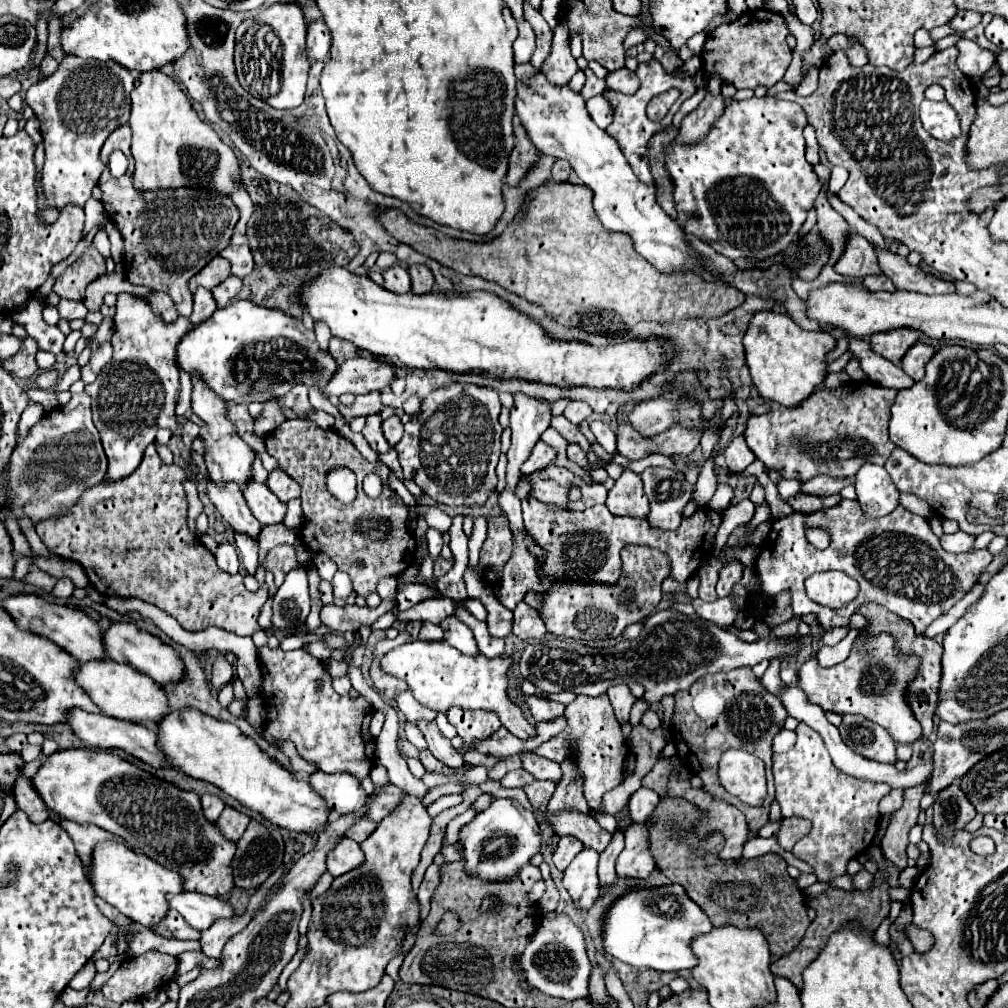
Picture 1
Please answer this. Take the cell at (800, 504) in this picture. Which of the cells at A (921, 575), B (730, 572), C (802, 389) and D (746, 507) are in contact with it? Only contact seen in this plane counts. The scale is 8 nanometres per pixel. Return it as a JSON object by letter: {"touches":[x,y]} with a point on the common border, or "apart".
{"A":{"touches":[818,509]},"B":"apart","C":"apart","D":"apart"}

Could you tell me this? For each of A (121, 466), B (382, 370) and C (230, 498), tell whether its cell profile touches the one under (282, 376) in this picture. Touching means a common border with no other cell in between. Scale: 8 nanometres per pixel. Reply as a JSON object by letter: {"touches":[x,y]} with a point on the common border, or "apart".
{"A":{"touches":[175,348]},"B":{"touches":[330,377]},"C":"apart"}

